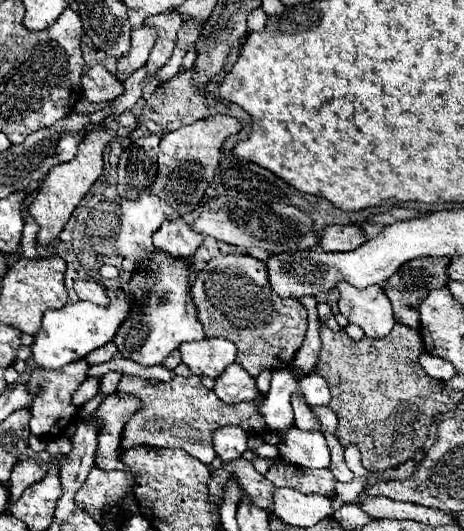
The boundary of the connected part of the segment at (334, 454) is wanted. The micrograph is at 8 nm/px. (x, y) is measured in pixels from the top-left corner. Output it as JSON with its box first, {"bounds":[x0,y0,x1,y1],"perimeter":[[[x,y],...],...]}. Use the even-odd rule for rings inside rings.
{"bounds":[325,434,355,482],"perimeter":[[[325,434],[325,440],[327,440],[327,446],[331,450],[331,472],[333,476],[339,480],[339,482],[351,482],[355,480],[355,474],[347,468],[345,460],[343,460],[343,446],[339,444],[339,440],[333,436],[333,434]]]}

